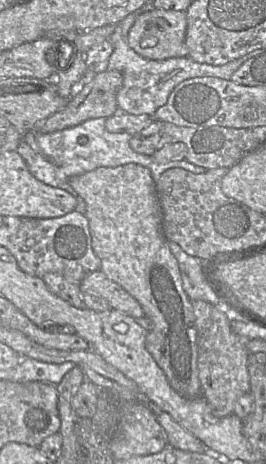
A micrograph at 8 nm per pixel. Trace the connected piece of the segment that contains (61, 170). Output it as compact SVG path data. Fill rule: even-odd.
M106 118L89 119L74 127L66 128L51 133L43 133L30 130L23 134L21 142L16 150L27 164L30 173L46 185L63 189L69 192L77 200L76 210L85 215L86 203L70 186L69 179L73 176L93 171L99 167L117 167L129 163L135 163L148 168L154 181L157 183L160 176L168 169L182 168L194 174L202 174L206 168L196 166L186 159L157 163L151 156L135 152L130 147L132 135L128 133L111 133L105 126ZM80 136L86 136L88 142L84 145L78 143Z

